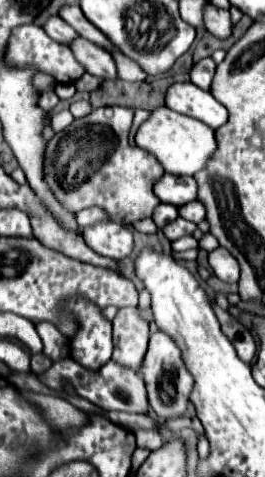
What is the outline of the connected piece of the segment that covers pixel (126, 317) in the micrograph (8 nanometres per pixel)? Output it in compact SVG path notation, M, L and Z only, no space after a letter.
M135 307L119 309L113 319L115 361L139 369L149 341L149 325L137 315Z

